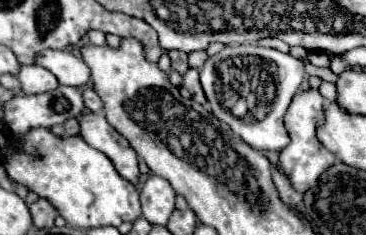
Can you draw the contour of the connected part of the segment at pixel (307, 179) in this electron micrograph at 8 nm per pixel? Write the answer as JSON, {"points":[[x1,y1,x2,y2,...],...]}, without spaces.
{"points":[[315,88,301,90,291,100,291,106,285,114,285,128,291,136,291,142,281,150,279,166,287,174,287,178,291,180,291,184,297,192,307,192,311,186,315,186,319,176,329,166,335,164,335,154,331,154,315,136,315,126,323,122,323,104,325,104,325,98,319,94,319,90,315,90]]}

